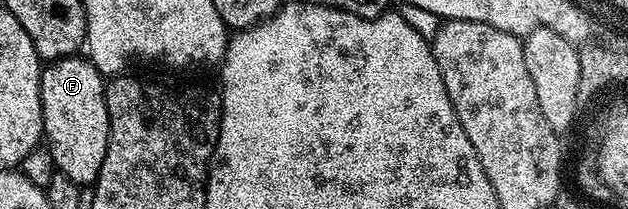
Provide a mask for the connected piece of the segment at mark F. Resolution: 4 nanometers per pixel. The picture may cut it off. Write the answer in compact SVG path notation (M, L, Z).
M81 54L46 63L41 70L41 122L44 143L58 172L62 172L80 186L96 184L103 158L107 154L109 115L105 101L106 83L106 77L101 75L101 71Z

